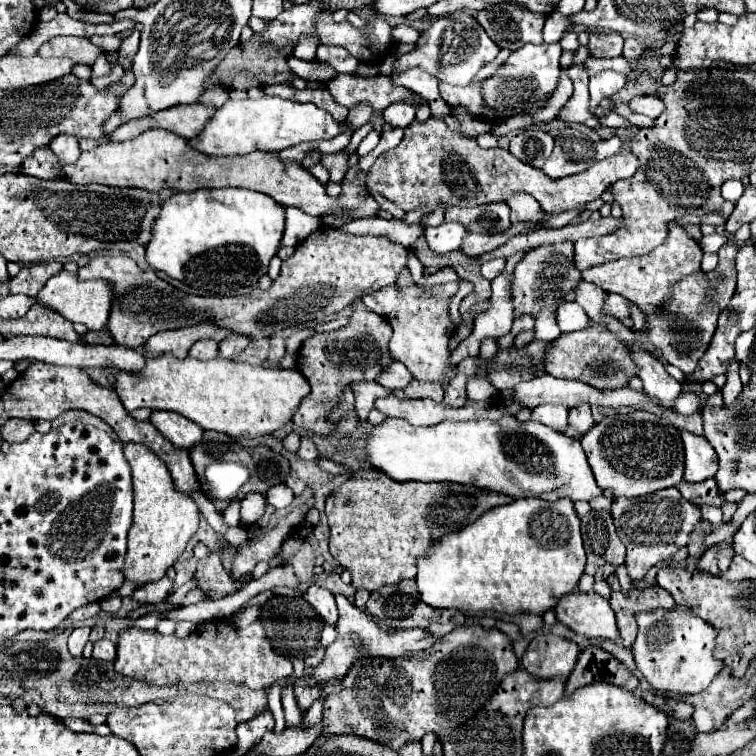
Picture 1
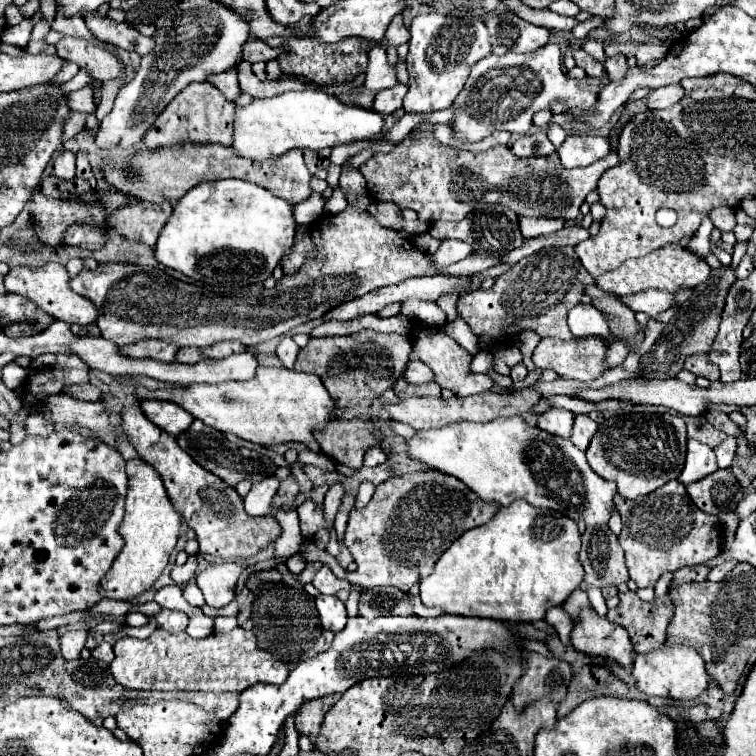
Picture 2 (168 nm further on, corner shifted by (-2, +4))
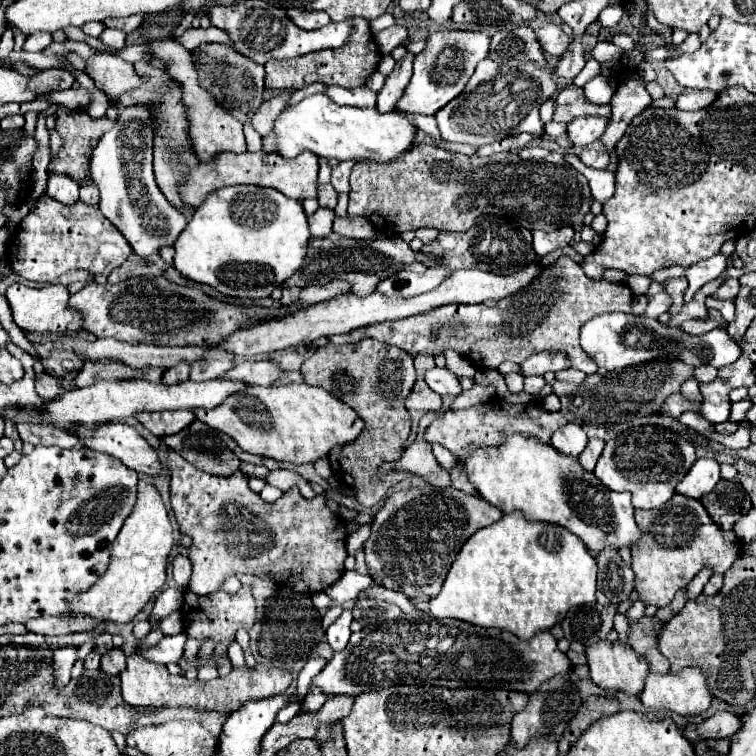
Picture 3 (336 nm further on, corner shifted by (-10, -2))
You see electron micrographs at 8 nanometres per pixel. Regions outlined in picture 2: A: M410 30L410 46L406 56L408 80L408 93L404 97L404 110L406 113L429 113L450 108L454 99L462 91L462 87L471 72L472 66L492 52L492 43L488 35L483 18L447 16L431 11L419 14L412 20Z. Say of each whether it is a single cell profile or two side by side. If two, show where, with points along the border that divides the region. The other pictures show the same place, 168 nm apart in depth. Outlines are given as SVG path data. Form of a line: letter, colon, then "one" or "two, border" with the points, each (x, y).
A: one

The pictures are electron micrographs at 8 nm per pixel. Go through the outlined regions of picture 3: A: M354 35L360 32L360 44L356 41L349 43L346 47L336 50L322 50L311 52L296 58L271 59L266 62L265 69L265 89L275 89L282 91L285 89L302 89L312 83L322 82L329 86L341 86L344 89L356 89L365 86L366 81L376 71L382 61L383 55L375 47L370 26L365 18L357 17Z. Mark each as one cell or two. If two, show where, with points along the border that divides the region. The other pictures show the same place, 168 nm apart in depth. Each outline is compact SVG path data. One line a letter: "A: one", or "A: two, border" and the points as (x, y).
A: one

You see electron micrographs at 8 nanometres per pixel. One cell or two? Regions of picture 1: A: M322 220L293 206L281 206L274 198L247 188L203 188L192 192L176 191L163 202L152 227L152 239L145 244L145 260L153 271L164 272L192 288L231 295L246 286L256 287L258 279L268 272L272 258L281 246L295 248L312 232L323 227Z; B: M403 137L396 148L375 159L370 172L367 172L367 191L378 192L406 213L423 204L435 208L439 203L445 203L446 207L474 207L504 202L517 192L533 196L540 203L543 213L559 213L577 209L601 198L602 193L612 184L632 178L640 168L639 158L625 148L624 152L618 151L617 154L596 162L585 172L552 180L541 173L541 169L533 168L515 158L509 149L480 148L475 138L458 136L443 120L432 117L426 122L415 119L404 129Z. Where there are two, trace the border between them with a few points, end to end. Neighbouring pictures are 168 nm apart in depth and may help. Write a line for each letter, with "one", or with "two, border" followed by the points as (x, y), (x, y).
A: two, border (284, 207), (284, 226), (281, 245)
B: one

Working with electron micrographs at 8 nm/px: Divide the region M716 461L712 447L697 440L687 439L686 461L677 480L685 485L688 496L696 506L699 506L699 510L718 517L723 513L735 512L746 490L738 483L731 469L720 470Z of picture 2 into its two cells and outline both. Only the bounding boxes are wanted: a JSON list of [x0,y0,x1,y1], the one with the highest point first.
[[677,439,719,485],[685,469,746,517]]

